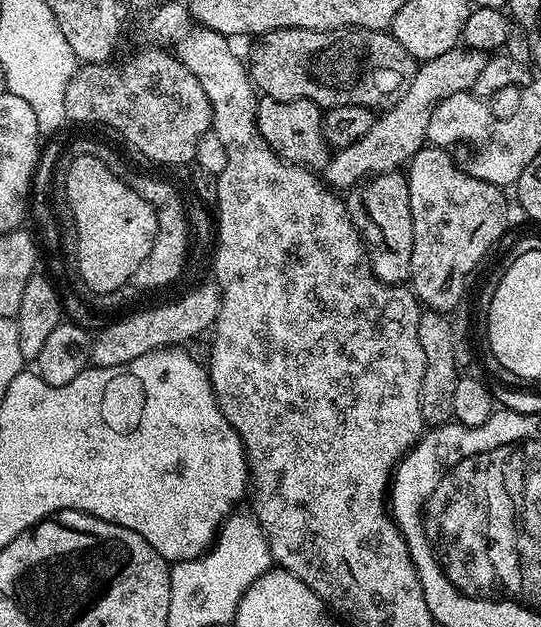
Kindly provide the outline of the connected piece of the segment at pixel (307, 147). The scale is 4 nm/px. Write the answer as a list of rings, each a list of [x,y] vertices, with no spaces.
[[[265,96],[258,99],[256,120],[260,128],[260,136],[278,155],[291,166],[305,166],[315,172],[325,171],[332,157],[332,147],[326,143],[322,131],[323,107],[308,100],[276,100]]]

